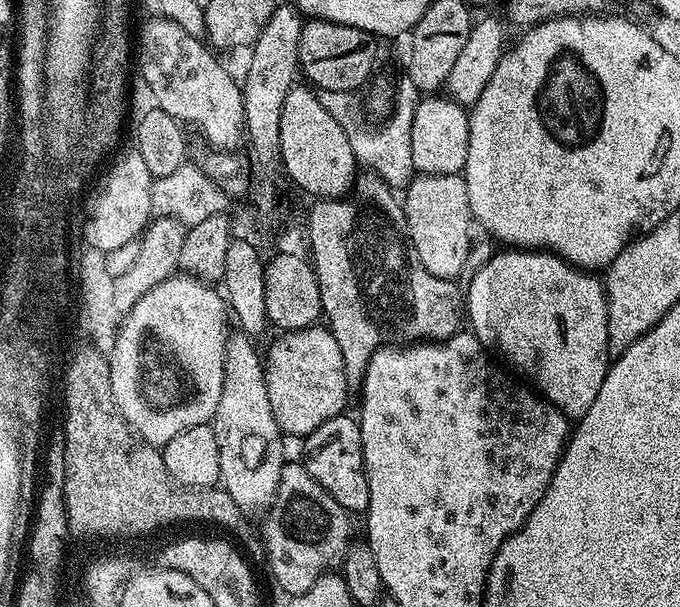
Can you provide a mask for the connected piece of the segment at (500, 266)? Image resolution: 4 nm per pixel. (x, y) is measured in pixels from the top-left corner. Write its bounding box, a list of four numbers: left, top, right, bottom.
[466,250,610,422]

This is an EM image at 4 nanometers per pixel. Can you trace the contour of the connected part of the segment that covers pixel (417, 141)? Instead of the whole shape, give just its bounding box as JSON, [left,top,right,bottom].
[410,94,470,176]

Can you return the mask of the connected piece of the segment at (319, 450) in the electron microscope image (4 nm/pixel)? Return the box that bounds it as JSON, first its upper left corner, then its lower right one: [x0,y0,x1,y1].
[302,414,370,514]

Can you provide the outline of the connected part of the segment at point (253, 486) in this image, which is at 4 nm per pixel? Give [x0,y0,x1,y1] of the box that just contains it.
[210,334,285,514]

